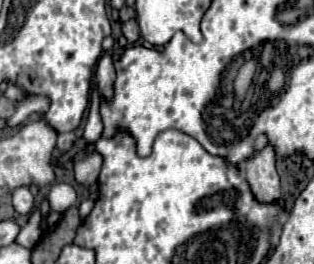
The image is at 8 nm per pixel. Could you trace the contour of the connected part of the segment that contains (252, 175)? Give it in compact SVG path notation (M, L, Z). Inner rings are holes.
M271 146L245 162L245 176L251 192L261 204L275 204L281 198L281 184L275 170L275 152Z

